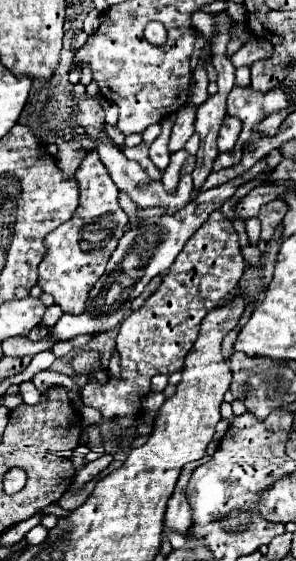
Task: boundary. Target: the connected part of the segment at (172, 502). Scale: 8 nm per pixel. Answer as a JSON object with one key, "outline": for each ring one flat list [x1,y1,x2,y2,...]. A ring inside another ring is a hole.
{"outline":[[208,456,196,460,196,462,188,462,184,468,182,468,182,474,180,474,180,480,176,484,176,490,172,494,172,498,168,500,168,510,166,510,166,524,170,528,174,528,178,534,186,534,192,526,192,508,188,504,188,498,186,498,186,486,188,486,188,480,192,476,192,472,198,468,198,464,204,464,204,460,208,460]]}

